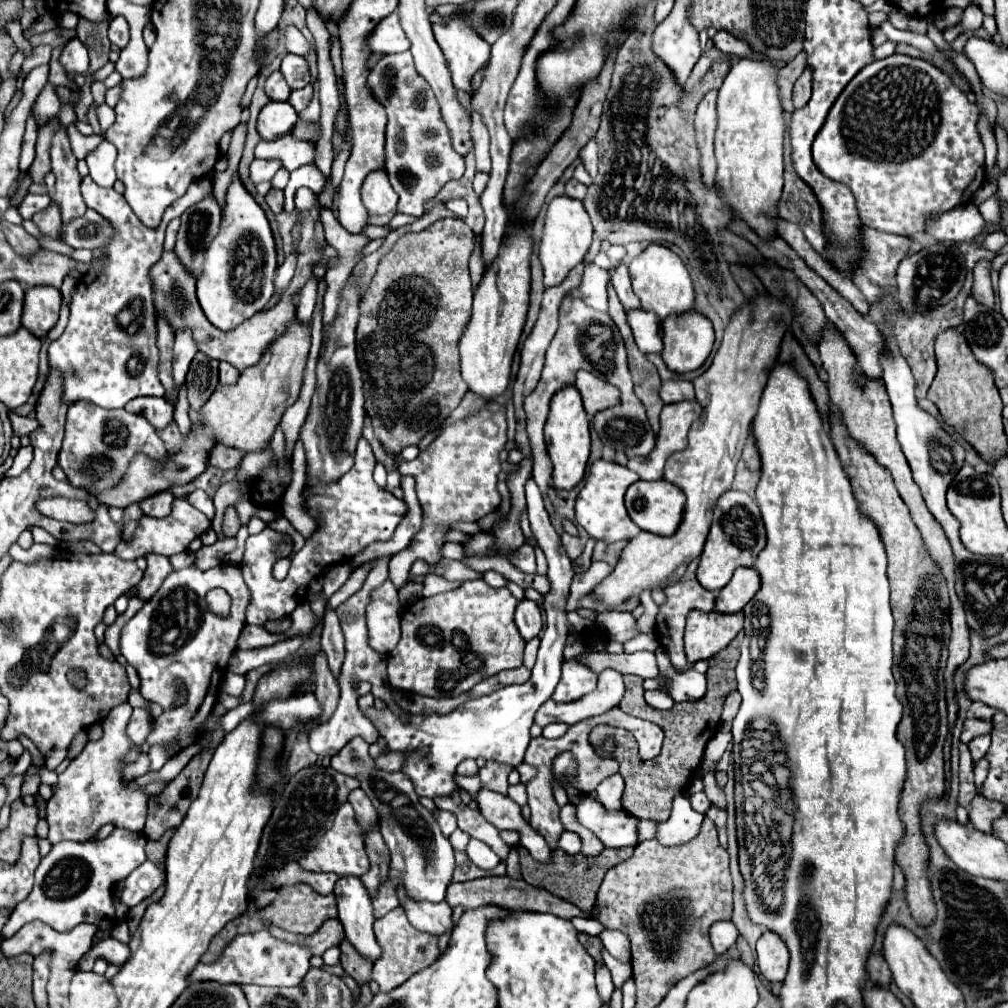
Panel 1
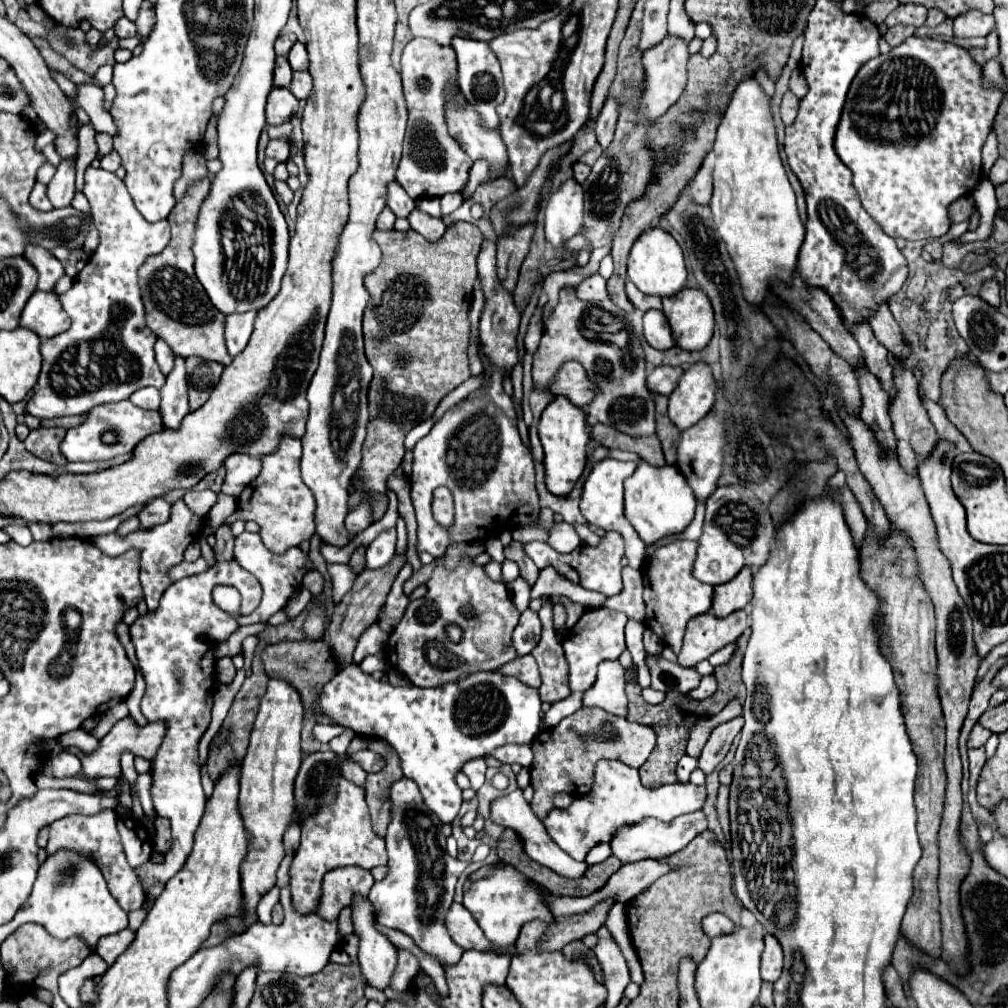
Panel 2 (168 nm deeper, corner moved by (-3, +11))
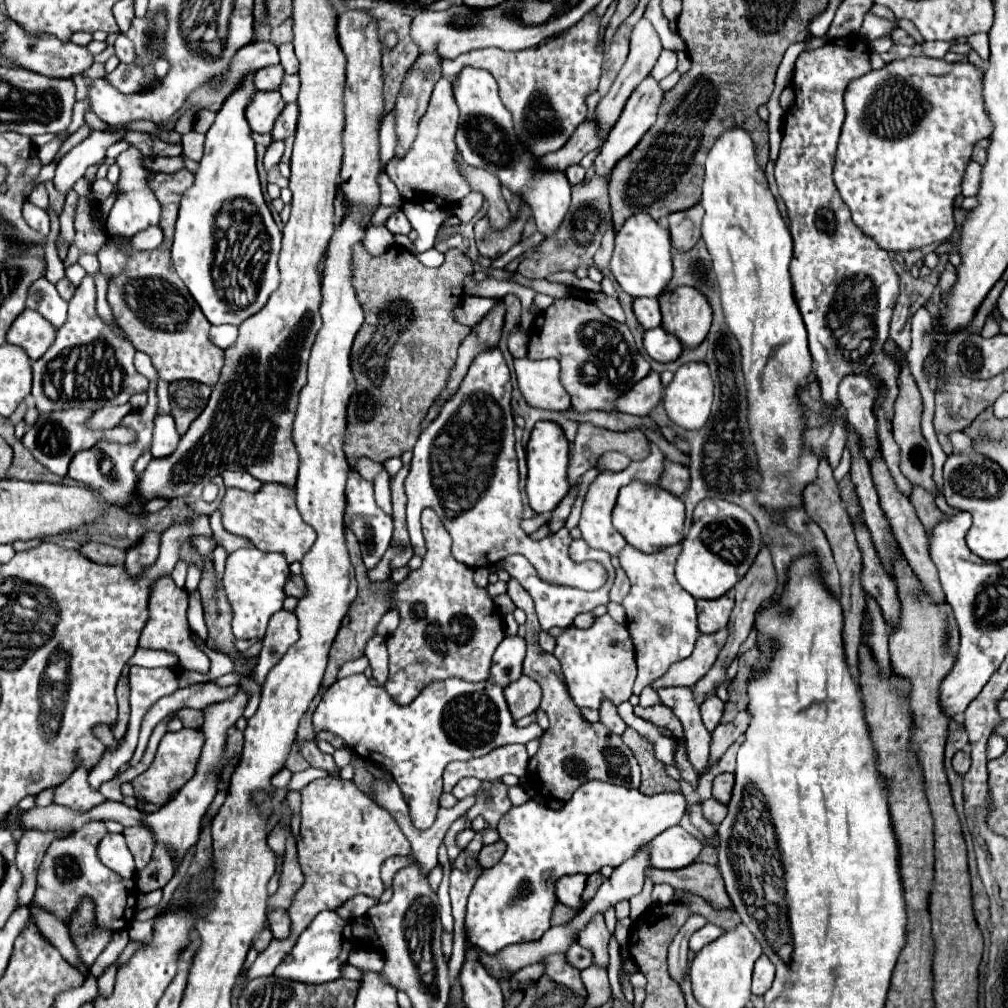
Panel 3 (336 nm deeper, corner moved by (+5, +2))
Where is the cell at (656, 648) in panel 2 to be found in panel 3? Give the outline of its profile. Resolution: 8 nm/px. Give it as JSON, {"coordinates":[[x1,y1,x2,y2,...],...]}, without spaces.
{"coordinates":[[651,685,644,688,642,693,639,695,639,704,643,707,650,707,660,702,657,692,652,689]]}

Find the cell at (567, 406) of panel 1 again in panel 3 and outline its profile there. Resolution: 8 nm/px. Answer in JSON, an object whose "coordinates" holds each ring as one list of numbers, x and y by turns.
{"coordinates":[[540,421,534,425,530,441,526,445,526,463,528,463,528,477,526,477,526,493,528,503,534,513,550,513,568,493,566,469,568,469,568,453,570,443,566,441,562,429,552,421]]}

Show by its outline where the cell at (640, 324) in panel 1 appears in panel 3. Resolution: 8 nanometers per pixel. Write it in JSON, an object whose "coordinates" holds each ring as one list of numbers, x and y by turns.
{"coordinates":[[656,327,652,331,646,331,644,335,644,347,648,351,648,355,654,361,660,363,672,363,682,355,682,343,676,341,674,335,666,333,662,327]]}

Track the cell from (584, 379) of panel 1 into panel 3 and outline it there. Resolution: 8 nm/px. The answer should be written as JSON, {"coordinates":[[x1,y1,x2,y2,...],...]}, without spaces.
{"coordinates":[[528,357,514,359,514,371,522,397,530,407,564,411,570,407,570,397,560,385,560,367,556,359,532,361]]}

